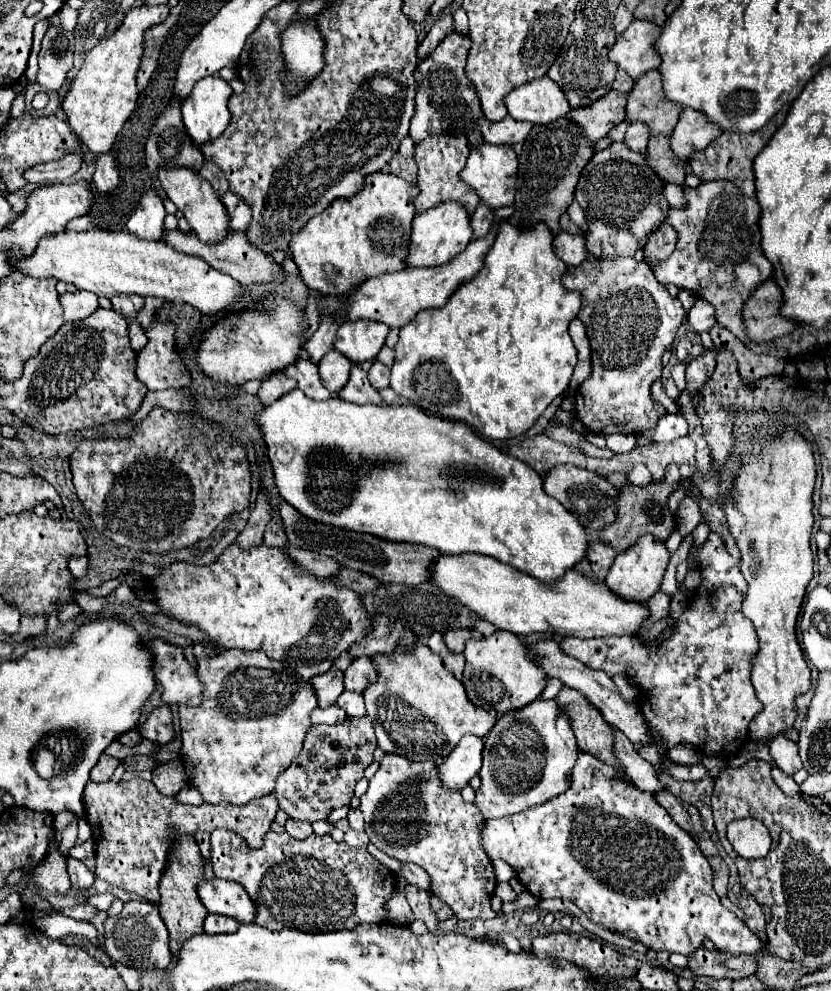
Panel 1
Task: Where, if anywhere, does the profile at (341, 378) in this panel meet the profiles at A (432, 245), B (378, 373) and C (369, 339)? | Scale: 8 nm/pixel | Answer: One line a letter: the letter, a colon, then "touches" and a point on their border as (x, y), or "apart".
A: apart
B: apart
C: touches (344, 355)

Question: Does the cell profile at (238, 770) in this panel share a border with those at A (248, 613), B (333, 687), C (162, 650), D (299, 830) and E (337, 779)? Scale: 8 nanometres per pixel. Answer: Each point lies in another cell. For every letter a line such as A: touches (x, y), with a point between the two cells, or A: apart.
A: touches (268, 657)
B: touches (314, 692)
C: touches (201, 695)
D: apart
E: touches (294, 758)

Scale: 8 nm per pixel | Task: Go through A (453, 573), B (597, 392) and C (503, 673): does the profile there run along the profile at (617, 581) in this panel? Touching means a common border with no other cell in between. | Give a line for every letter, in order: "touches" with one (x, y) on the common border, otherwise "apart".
A: touches (620, 595)
B: apart
C: apart

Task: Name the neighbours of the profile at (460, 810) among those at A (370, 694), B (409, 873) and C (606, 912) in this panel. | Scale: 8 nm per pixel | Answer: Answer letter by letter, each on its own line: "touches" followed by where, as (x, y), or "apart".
A: touches (408, 758)
B: touches (422, 869)
C: touches (481, 843)

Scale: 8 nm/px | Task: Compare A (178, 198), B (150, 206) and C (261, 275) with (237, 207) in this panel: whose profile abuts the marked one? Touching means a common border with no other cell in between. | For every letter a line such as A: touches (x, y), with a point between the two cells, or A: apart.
A: touches (226, 211)
B: apart
C: touches (237, 230)

